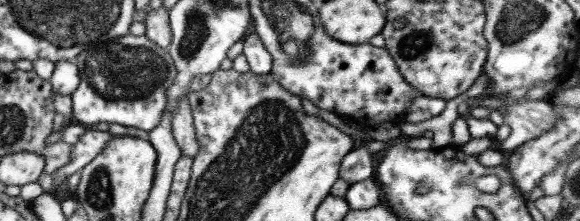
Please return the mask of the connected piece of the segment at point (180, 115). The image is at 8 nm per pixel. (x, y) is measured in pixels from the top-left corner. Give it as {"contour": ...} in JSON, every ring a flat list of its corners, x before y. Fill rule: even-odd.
{"contour":[[187,95,178,102,178,107,173,111,171,126,176,143,181,149,181,155,188,155,193,158,198,153,199,145]]}

